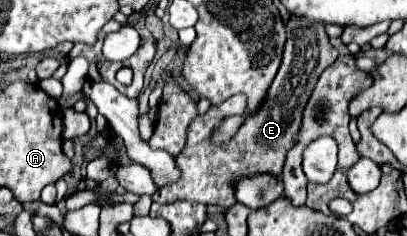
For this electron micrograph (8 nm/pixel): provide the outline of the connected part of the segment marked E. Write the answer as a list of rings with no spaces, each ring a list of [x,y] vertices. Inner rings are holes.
[[[292,17],[288,23],[286,23],[286,45],[284,45],[284,55],[282,55],[282,63],[280,63],[280,67],[278,67],[278,75],[274,77],[274,81],[272,81],[272,85],[270,85],[270,89],[268,89],[268,95],[264,97],[264,101],[262,101],[262,105],[256,109],[256,111],[252,111],[250,115],[246,115],[248,113],[248,103],[246,103],[246,95],[234,95],[234,97],[230,97],[230,99],[226,99],[224,103],[220,103],[220,105],[212,105],[206,113],[202,113],[202,115],[198,115],[192,123],[190,123],[190,127],[188,127],[188,143],[186,143],[186,147],[184,147],[184,151],[176,157],[176,163],[178,163],[178,167],[182,169],[182,179],[180,181],[176,181],[176,183],[172,183],[172,185],[166,185],[166,187],[162,187],[158,193],[154,193],[152,195],[152,199],[154,201],[158,201],[158,203],[170,203],[170,201],[178,201],[178,199],[184,199],[184,201],[200,201],[200,203],[208,203],[208,205],[222,205],[222,207],[232,207],[234,203],[236,203],[236,197],[234,197],[234,183],[236,183],[236,179],[240,179],[240,177],[244,177],[244,175],[250,175],[250,173],[274,173],[274,175],[278,175],[278,173],[282,173],[282,163],[286,161],[286,151],[290,149],[290,147],[294,147],[294,141],[298,139],[298,131],[300,131],[300,127],[302,127],[302,107],[306,107],[306,103],[308,103],[308,99],[310,99],[310,95],[312,95],[312,91],[314,91],[314,87],[316,87],[316,81],[318,81],[318,77],[320,77],[320,73],[326,69],[326,67],[330,67],[334,61],[336,61],[336,57],[338,57],[338,51],[330,45],[330,41],[328,41],[328,33],[326,33],[326,29],[324,29],[324,23],[322,21],[316,21],[316,19],[302,19],[302,17]],[[232,115],[246,115],[246,119],[244,119],[244,123],[242,123],[242,127],[238,129],[238,133],[230,139],[230,141],[226,141],[226,145],[214,145],[212,143],[212,133],[214,133],[214,127],[222,121],[222,119],[226,119],[226,117],[232,117]]]

